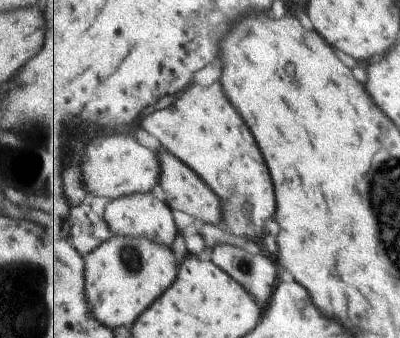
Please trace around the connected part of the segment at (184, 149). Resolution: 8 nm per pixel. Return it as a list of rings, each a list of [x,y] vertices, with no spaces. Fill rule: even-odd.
[[[219,82],[207,86],[193,84],[177,102],[166,109],[156,108],[152,114],[141,118],[140,124],[148,135],[155,136],[163,148],[189,165],[218,194],[224,213],[220,222],[222,229],[257,242],[257,238],[265,232],[267,222],[275,214],[275,186],[253,132],[223,94],[223,86]]]

